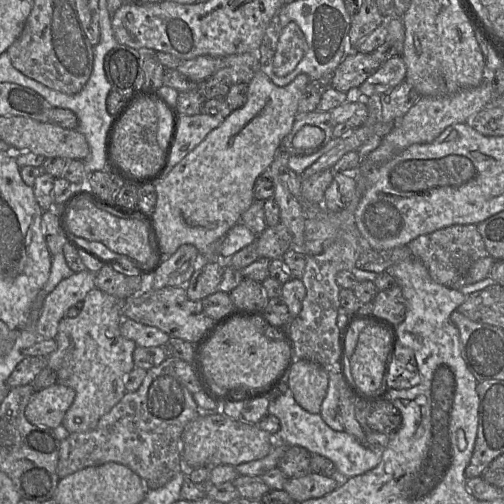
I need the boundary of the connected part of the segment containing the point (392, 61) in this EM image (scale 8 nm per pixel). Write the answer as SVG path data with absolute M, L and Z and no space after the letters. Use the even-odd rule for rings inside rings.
M401 54L389 58L374 74L369 76L359 90L365 97L384 95L405 81L406 65Z

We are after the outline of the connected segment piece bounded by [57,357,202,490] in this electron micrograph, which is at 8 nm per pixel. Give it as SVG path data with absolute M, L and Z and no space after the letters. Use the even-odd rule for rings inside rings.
M167 357L160 365L147 370L139 389L135 392L126 392L123 398L101 417L94 429L72 433L61 440L57 465L60 479L87 467L116 462L135 472L143 480L147 489L155 490L163 487L176 474L183 471L180 438L185 426L202 412L183 380L177 375L174 360L177 359Z

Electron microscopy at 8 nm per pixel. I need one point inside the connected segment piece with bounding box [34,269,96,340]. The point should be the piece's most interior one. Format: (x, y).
(71, 290)

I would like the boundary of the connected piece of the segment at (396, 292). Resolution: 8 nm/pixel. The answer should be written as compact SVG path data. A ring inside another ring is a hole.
M401 288L378 291L373 301L371 317L383 320L391 325L399 325L406 316L406 305Z

